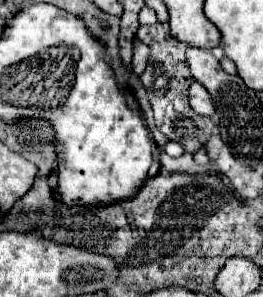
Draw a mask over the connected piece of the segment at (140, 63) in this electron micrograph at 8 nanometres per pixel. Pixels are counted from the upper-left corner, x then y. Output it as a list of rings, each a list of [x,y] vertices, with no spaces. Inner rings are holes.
[[[138,38],[132,42],[132,46],[134,46],[132,70],[134,70],[134,74],[142,74],[144,68],[146,68],[146,62],[148,62],[148,54],[150,54],[150,50],[148,50],[148,46],[142,44]]]

